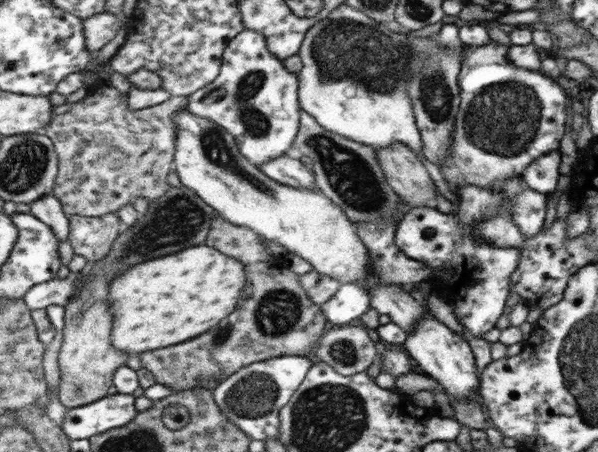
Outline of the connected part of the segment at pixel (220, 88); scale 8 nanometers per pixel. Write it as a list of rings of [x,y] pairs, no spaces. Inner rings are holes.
[[[246,30],[226,49],[222,76],[188,97],[186,109],[224,127],[240,145],[242,156],[256,166],[282,154],[295,154],[292,144],[300,130],[299,77],[270,53],[261,32]]]

